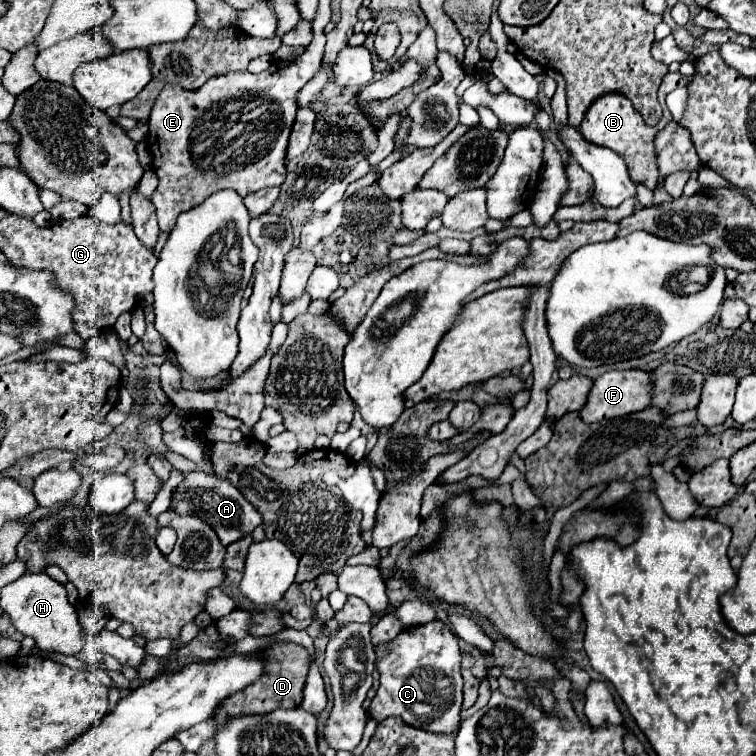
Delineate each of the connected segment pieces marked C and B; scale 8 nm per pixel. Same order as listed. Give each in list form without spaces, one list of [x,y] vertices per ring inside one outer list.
[[[433,620],[421,626],[403,630],[395,640],[377,646],[377,670],[381,672],[381,684],[377,696],[371,700],[369,716],[383,722],[389,716],[399,716],[409,726],[421,728],[433,734],[453,734],[459,730],[461,722],[461,702],[463,702],[463,678],[461,678],[461,650],[457,636],[441,620]]]
[[[679,72],[675,74],[667,74],[661,82],[659,88],[659,102],[663,106],[663,118],[659,120],[659,124],[655,126],[647,126],[641,118],[641,114],[637,114],[637,110],[633,110],[631,102],[627,98],[621,98],[621,94],[605,94],[605,98],[597,98],[597,102],[593,102],[593,106],[587,110],[583,122],[581,122],[581,136],[595,144],[595,146],[605,146],[615,150],[619,156],[625,158],[627,162],[627,170],[629,170],[629,178],[633,184],[643,184],[649,190],[655,190],[657,184],[657,164],[655,164],[655,146],[653,146],[653,138],[659,130],[663,130],[669,122],[671,122],[671,114],[665,106],[665,96],[669,92],[673,92],[679,86],[689,86],[691,78],[681,76]]]

